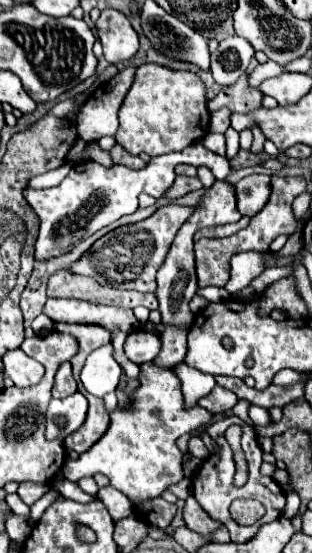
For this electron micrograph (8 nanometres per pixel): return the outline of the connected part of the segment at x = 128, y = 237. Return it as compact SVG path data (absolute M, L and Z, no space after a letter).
M160 206L150 218L120 226L108 234L104 234L100 240L92 244L88 252L82 254L80 260L70 264L70 272L80 276L90 276L102 286L114 286L122 290L138 290L138 292L154 292L156 290L156 272L160 264L164 262L170 244L178 232L178 228L184 224L184 220L192 214L192 208L186 206Z

